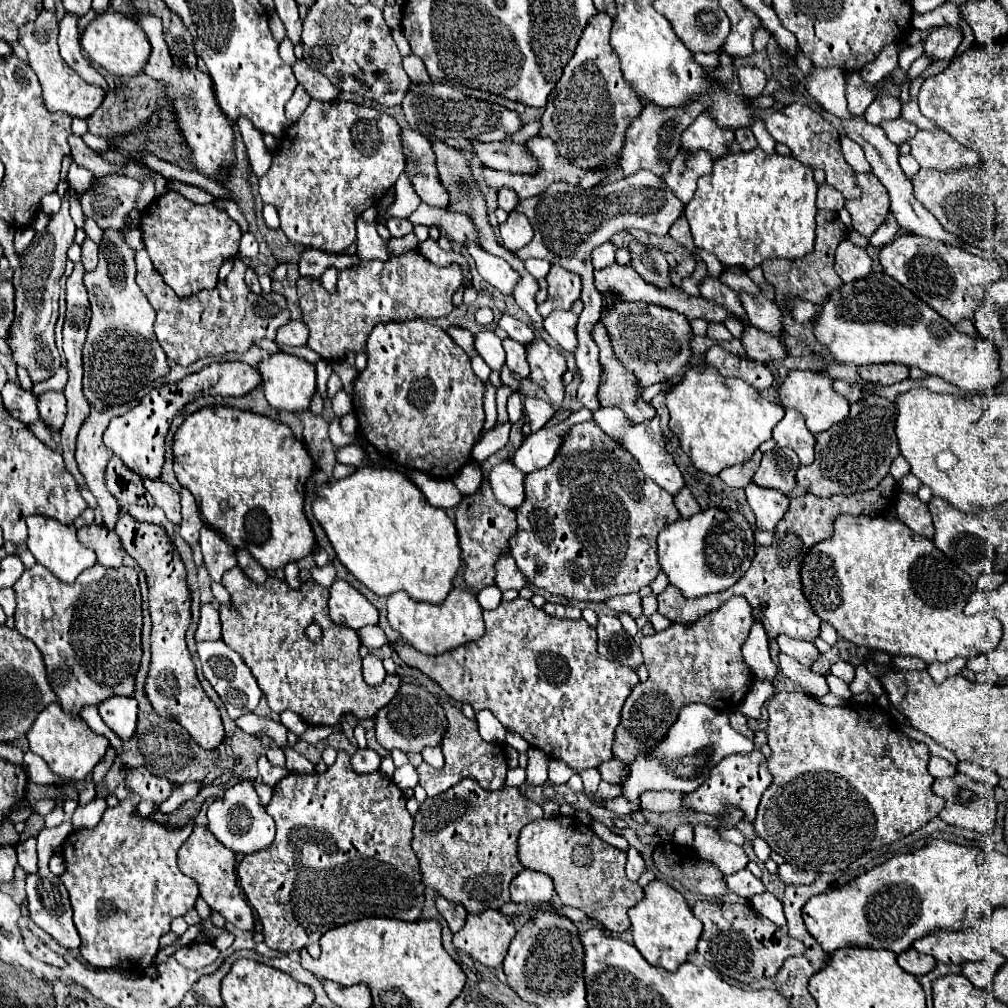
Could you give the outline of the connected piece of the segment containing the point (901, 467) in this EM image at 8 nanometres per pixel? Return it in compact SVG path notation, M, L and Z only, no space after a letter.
M899 455L899 457L895 457L895 461L893 461L893 465L891 465L891 475L899 481L901 477L905 477L909 473L909 463Z

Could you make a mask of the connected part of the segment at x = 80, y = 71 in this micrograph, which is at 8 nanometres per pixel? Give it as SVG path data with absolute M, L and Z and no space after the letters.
M65 15L59 23L59 49L61 49L61 57L63 61L79 75L82 79L85 79L87 83L93 83L93 85L101 85L103 91L107 93L108 85L103 75L97 70L93 69L89 65L89 61L83 57L81 53L81 45L79 45L79 37L77 37L77 21L79 17L75 15Z

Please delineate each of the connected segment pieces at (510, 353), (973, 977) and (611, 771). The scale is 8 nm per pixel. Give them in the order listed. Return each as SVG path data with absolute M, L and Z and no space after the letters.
M505 339L503 347L507 351L507 365L513 373L517 373L519 377L527 379L529 377L529 363L527 363L527 347L513 341L513 339Z
M991 951L991 953L987 953L985 959L981 959L981 961L973 961L973 963L961 965L961 969L963 969L961 973L963 973L969 981L973 981L977 987L989 989L995 971L997 971L1001 965L1005 965L1005 963L1007 963L1007 959L1005 959L1001 953Z
M613 757L611 761L607 763L601 763L597 767L597 771L601 773L601 779L607 781L607 783L613 783L613 785L621 785L627 781L629 777L629 767L625 767L625 763L617 757Z

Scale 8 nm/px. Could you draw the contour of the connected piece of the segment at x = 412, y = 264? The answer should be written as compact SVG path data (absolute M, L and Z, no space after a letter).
M407 251L389 259L389 263L375 259L361 267L339 271L337 293L333 295L323 289L321 281L301 277L297 281L297 293L303 321L309 327L307 347L319 353L325 361L341 361L345 359L345 351L361 351L369 331L379 323L449 315L453 311L453 293L461 283L463 269L459 265L437 267L417 251Z

